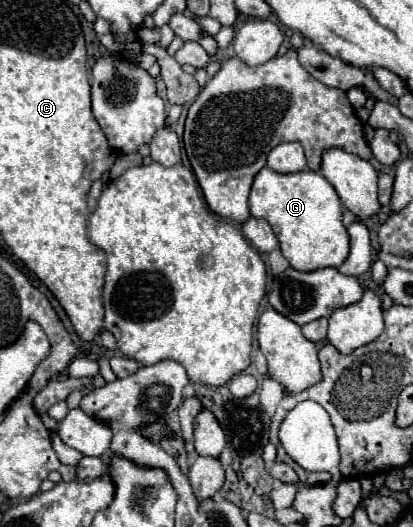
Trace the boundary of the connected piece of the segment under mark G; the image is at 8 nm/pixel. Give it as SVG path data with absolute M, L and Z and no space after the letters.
M263 167L253 179L249 211L253 217L269 221L279 237L281 253L297 271L339 267L349 255L349 235L341 221L341 199L333 185L315 171L277 173Z

